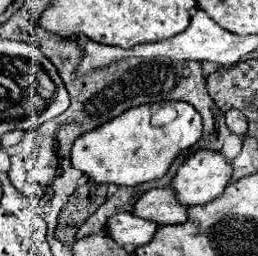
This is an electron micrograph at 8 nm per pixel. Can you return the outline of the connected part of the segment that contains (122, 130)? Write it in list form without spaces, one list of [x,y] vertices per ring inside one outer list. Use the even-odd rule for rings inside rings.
[[[181,101],[145,104],[79,136],[71,148],[71,164],[95,184],[137,186],[163,178],[179,152],[199,142],[201,132],[201,116],[191,104]]]

